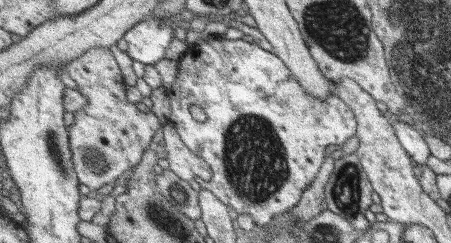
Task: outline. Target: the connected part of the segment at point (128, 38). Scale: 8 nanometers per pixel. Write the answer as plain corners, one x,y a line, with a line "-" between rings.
159,17
139,22
124,35
129,56
145,65
157,64
175,38
174,29
175,24

